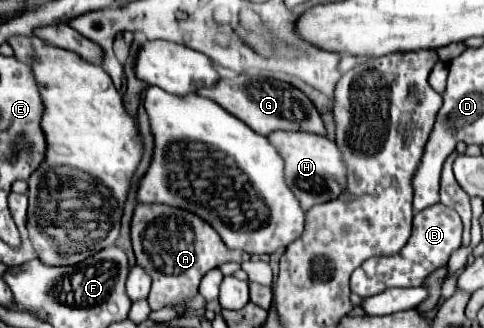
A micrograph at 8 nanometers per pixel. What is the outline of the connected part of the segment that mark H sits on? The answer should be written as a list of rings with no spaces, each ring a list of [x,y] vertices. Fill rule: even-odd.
[[[276,131],[270,133],[268,139],[278,149],[278,153],[284,157],[286,163],[286,181],[288,187],[294,191],[294,195],[300,199],[300,205],[304,211],[318,203],[326,203],[332,199],[338,199],[338,195],[344,193],[348,187],[348,169],[342,161],[340,149],[334,141],[328,137],[320,137],[306,131]]]

